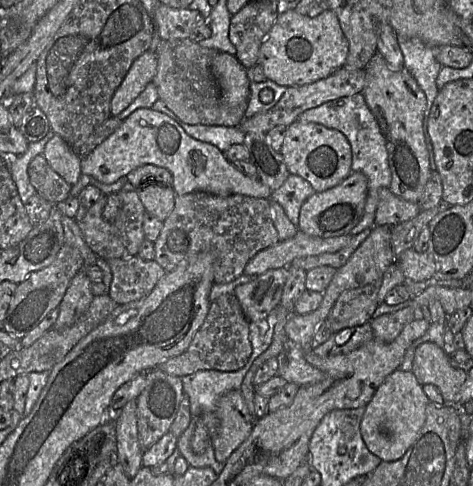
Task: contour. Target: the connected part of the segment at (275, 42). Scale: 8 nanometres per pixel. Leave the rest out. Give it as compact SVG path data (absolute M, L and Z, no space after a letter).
M328 9L311 18L288 10L278 15L262 42L257 63L261 65L266 78L278 85L300 86L325 78L343 67L348 51L348 40L334 11Z

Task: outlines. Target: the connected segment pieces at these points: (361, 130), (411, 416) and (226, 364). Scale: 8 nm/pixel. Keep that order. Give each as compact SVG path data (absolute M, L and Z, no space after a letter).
M356 93L351 96L327 101L315 108L302 112L298 116L297 121L322 124L328 128L339 130L346 136L352 150L352 171L361 172L368 179L367 197L363 215L349 234L356 236L376 226L375 212L378 204L379 191L383 187L390 186L392 175L389 167L385 138L376 118L365 101L364 95L362 93Z
M398 368L389 374L367 404L360 422L360 432L368 450L384 462L402 458L424 426L428 403L430 401L412 371Z
M224 294L212 301L207 316L187 349L158 367L165 373L183 377L200 370L237 371L245 366L252 354L249 339L250 321L244 315L234 294Z

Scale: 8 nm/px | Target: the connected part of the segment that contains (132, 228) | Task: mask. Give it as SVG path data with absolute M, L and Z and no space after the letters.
M120 190L117 195L121 201L121 209L112 220L103 217L103 209L107 195L101 193L101 197L90 207L84 218L77 222L85 242L99 257L106 260L113 258L128 258L137 255L139 248L145 240L143 220L146 210L139 197L139 191Z

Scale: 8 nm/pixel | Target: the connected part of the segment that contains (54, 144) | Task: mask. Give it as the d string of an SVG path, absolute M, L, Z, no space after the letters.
M54 134L45 146L43 155L51 168L67 183L74 186L81 176L81 158L62 137Z

